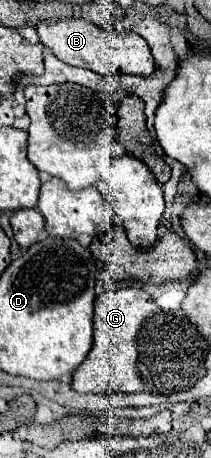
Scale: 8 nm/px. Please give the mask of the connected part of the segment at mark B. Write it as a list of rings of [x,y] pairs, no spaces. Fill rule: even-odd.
[[[67,17],[67,19],[51,19],[43,21],[37,25],[39,39],[45,47],[53,51],[57,59],[61,59],[67,65],[75,67],[85,67],[101,75],[121,75],[121,73],[131,73],[131,75],[151,75],[153,73],[153,57],[149,53],[147,41],[133,33],[115,33],[101,29],[85,19],[77,17]]]

